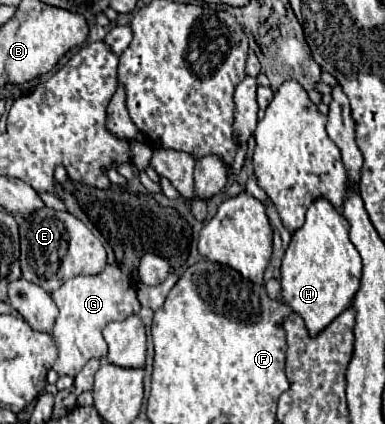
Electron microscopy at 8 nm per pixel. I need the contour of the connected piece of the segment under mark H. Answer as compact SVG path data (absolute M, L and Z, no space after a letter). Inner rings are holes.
M320 199L306 211L304 225L292 235L292 241L282 259L280 301L302 317L308 335L316 337L330 321L346 311L358 291L362 261L356 247L348 239L348 223L338 209Z

